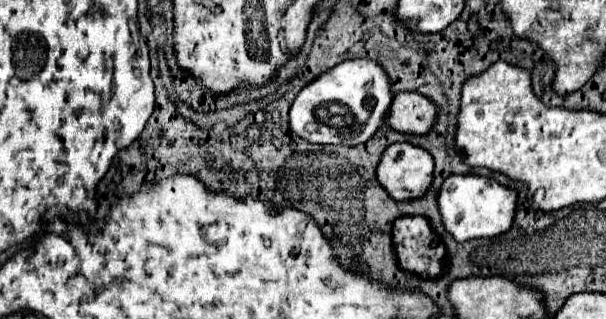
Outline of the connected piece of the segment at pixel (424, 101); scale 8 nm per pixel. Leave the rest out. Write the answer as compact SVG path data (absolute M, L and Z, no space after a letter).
M399 92L393 98L387 122L397 132L427 134L435 126L437 116L439 108L431 98L417 92Z

